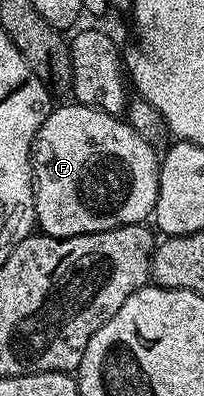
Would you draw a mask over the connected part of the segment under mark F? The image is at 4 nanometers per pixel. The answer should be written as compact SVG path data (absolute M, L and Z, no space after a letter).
M76 103L56 106L39 127L31 156L37 225L44 236L74 237L150 220L159 195L159 153L118 114Z

